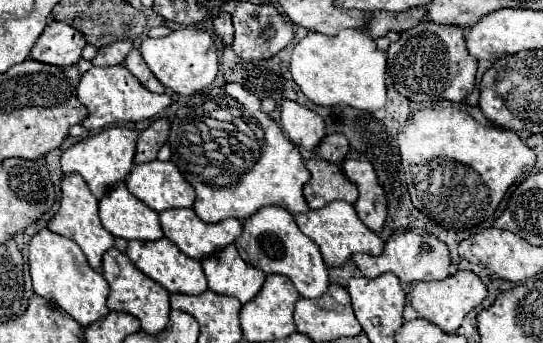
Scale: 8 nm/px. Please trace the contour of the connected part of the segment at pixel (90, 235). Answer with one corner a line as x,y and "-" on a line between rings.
63,174
61,178
61,204
59,210
55,212
55,216
49,220
47,228
51,232
57,232
61,236
71,238
73,242
77,242
77,246
83,250
89,266
97,272
101,272
101,256
103,252
107,252
113,246
113,234
107,232
101,226
99,214
97,214
97,198
91,194
91,190
87,188
85,180
79,174

